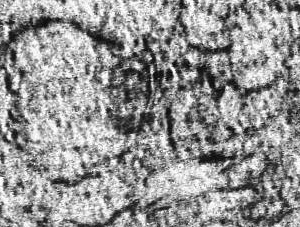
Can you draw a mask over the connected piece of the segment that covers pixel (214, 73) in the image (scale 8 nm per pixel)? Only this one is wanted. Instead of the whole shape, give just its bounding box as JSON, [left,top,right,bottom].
[205,51,233,83]

